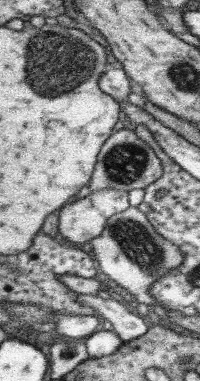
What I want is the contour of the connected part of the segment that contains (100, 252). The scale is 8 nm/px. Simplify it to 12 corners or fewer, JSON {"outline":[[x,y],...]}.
{"outline":[[137,207],[112,215],[88,247],[132,300],[183,255]]}

